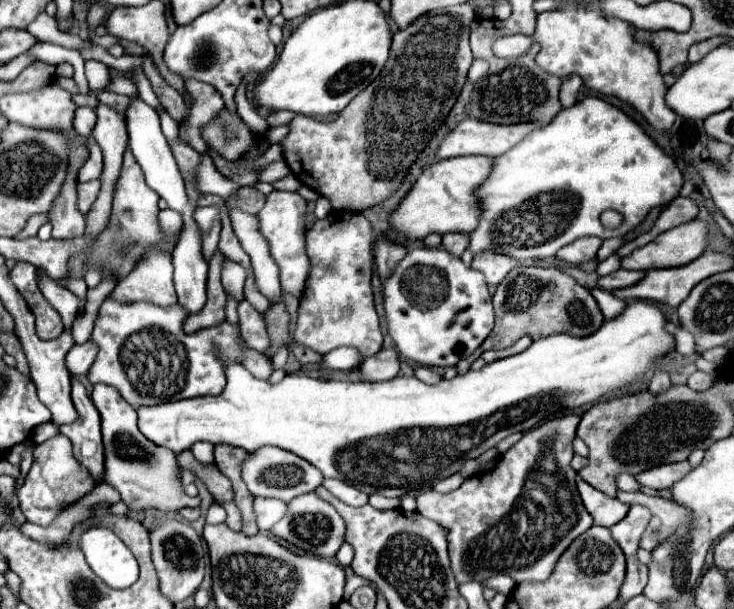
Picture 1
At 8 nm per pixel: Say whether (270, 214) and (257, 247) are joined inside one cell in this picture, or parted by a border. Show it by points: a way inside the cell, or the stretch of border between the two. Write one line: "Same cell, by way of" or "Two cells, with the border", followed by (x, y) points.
Two cells, with the border (258, 215), (260, 230), (268, 241), (270, 252), (276, 261), (277, 267), (279, 267), (282, 290)

